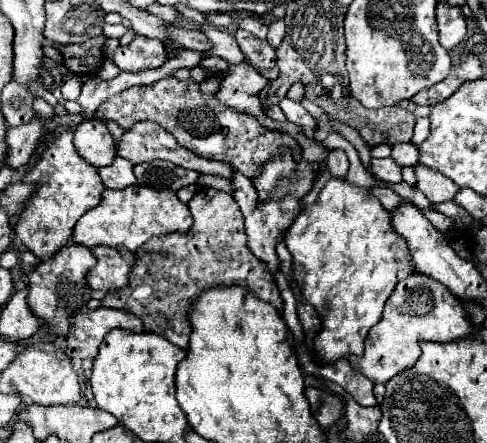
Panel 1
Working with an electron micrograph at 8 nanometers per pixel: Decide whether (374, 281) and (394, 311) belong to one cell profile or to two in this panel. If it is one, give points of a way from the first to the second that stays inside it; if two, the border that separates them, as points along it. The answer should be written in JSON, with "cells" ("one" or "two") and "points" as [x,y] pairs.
{"cells":"two","points":[[366,339],[369,330],[376,323],[379,323],[385,304],[391,297],[393,290],[395,290],[395,286],[401,280],[408,278],[414,273]]}

